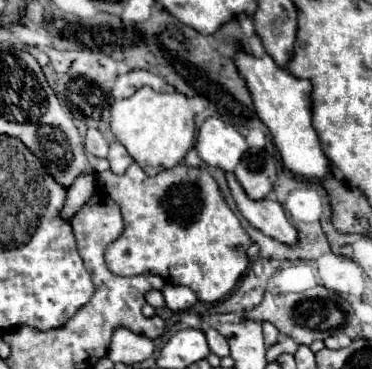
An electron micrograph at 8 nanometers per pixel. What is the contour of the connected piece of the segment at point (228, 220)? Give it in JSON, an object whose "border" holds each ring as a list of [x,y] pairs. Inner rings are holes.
{"border":[[[131,164],[125,174],[113,174],[111,170],[101,172],[99,182],[105,186],[109,198],[119,204],[125,224],[123,234],[105,250],[105,262],[113,274],[135,276],[141,272],[153,272],[169,284],[189,286],[201,302],[217,302],[235,288],[249,266],[247,248],[253,242],[241,228],[239,218],[223,200],[217,182],[207,170],[179,164],[151,178],[141,170],[141,166]]]}

